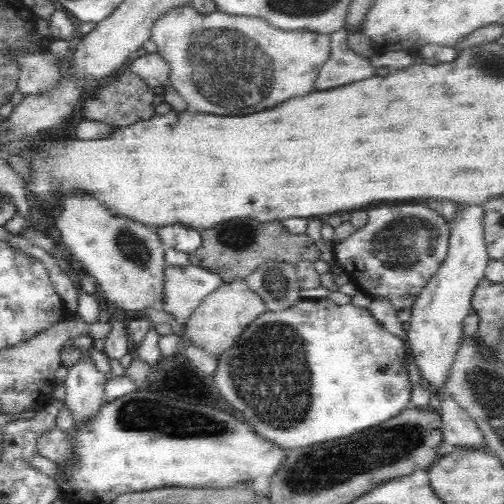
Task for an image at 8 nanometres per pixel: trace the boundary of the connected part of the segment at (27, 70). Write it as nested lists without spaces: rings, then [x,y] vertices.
[[[51,52],[26,53],[19,58],[17,92],[24,96],[51,93],[62,76],[58,62]]]

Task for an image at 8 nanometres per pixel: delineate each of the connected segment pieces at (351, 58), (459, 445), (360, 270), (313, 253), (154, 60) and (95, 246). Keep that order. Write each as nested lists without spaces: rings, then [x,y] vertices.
[[[340,29],[332,33],[331,53],[319,70],[314,90],[324,91],[342,84],[350,84],[356,80],[366,80],[376,76],[376,67],[368,58],[358,56],[347,43],[348,33],[346,29]]]
[[[446,398],[446,402],[442,402],[439,411],[443,442],[448,442],[450,446],[460,450],[482,450],[498,458],[493,448],[487,445],[478,425],[470,419],[460,405],[454,403],[454,400]]]
[[[422,204],[380,206],[368,210],[368,222],[333,248],[334,260],[357,288],[372,298],[386,298],[396,310],[411,306],[428,279],[444,262],[449,247],[449,222]]]
[[[232,220],[232,222],[226,222],[226,224],[220,224],[218,228],[211,228],[201,232],[202,244],[200,248],[189,256],[190,264],[198,267],[205,268],[210,272],[219,274],[219,277],[224,283],[228,283],[234,279],[245,279],[250,276],[252,272],[256,270],[256,267],[262,266],[268,261],[286,262],[295,267],[299,262],[310,261],[314,264],[321,258],[321,250],[306,236],[296,236],[290,234],[286,230],[285,226],[282,226],[280,222],[268,222],[268,224],[260,224],[260,222],[254,222],[254,220]]]
[[[157,52],[130,59],[126,69],[137,74],[151,87],[169,85],[168,63]]]
[[[86,193],[70,195],[62,206],[56,221],[62,242],[87,270],[87,274],[94,276],[95,286],[100,289],[104,302],[132,312],[163,308],[168,263],[159,235],[140,223],[114,217],[100,201],[88,197]]]

